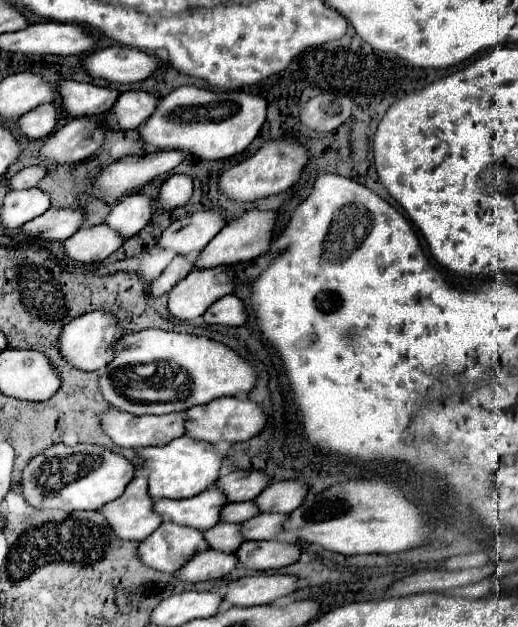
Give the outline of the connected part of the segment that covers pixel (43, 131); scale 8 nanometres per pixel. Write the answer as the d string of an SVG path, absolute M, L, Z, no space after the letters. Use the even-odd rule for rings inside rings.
M41 104L39 108L19 118L19 128L21 134L25 134L27 138L47 138L51 132L55 132L57 120L59 120L57 104Z

